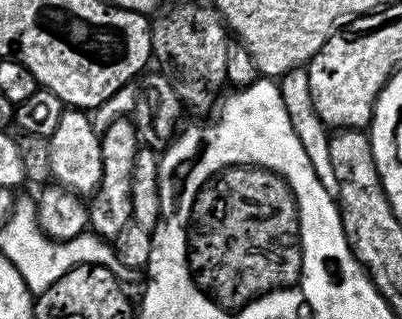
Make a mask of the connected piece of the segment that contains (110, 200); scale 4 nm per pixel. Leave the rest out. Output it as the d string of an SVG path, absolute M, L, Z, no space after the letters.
M123 115L116 116L115 120L102 132L100 145L103 161L102 179L88 206L89 227L98 237L111 241L129 225L133 215L131 182L134 159L139 148L134 122Z

